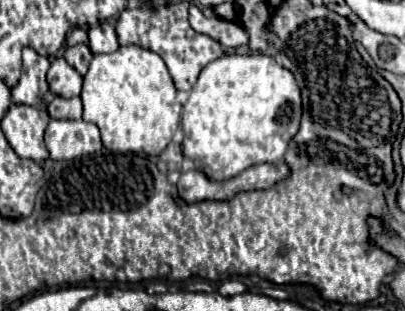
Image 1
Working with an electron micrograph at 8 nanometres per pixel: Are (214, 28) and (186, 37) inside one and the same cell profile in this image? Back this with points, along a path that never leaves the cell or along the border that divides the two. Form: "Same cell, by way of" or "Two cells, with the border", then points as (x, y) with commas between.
Two cells, with the border (190, 4), (188, 20), (191, 27), (199, 33), (216, 39), (230, 52)

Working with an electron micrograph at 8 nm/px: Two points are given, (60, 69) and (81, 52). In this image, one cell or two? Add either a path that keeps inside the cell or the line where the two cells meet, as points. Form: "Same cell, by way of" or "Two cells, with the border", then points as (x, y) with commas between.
Two cells, with the border (62, 54), (65, 61), (79, 75), (83, 76)

